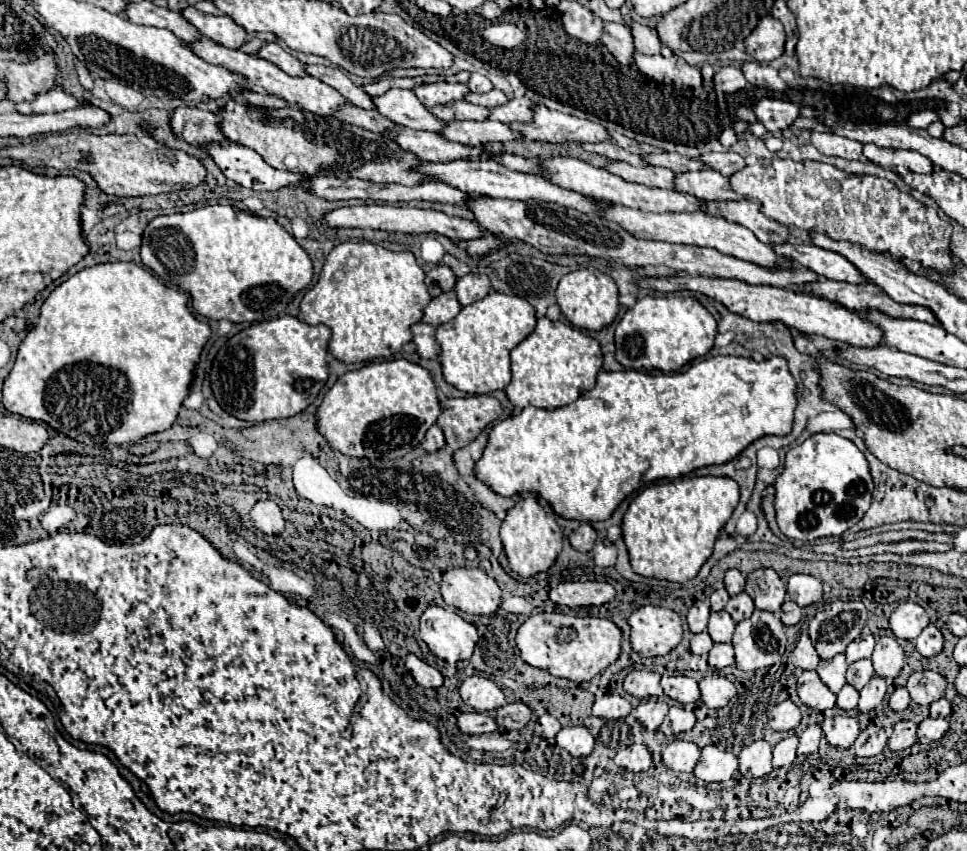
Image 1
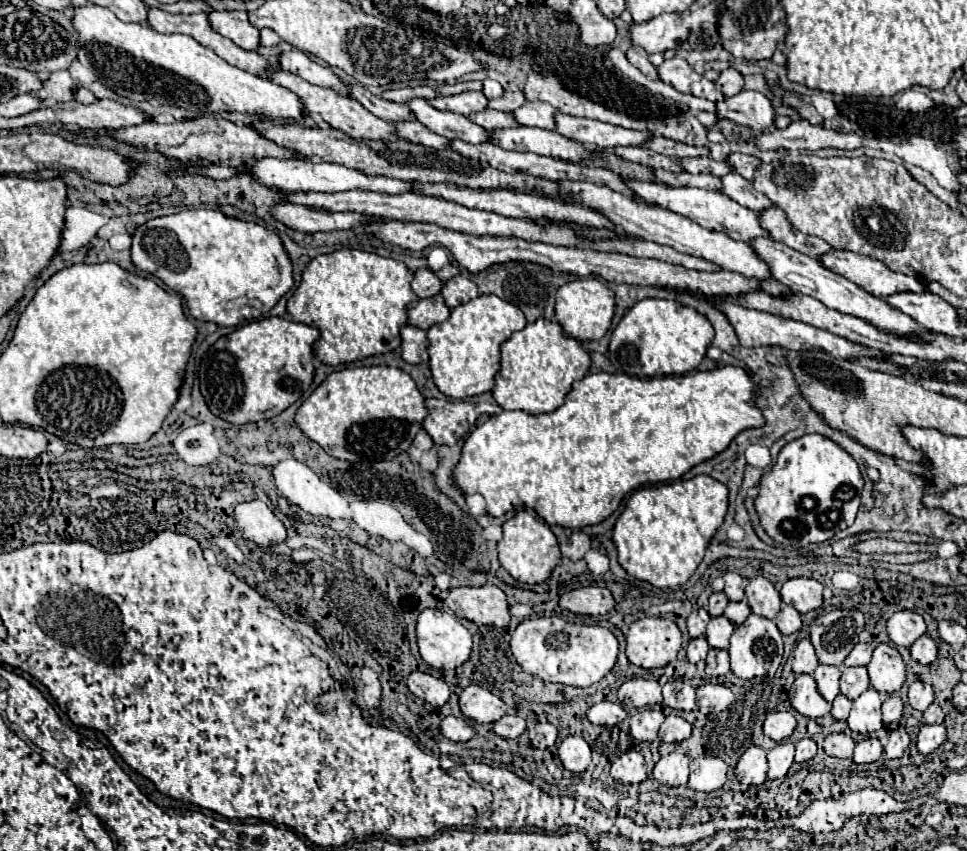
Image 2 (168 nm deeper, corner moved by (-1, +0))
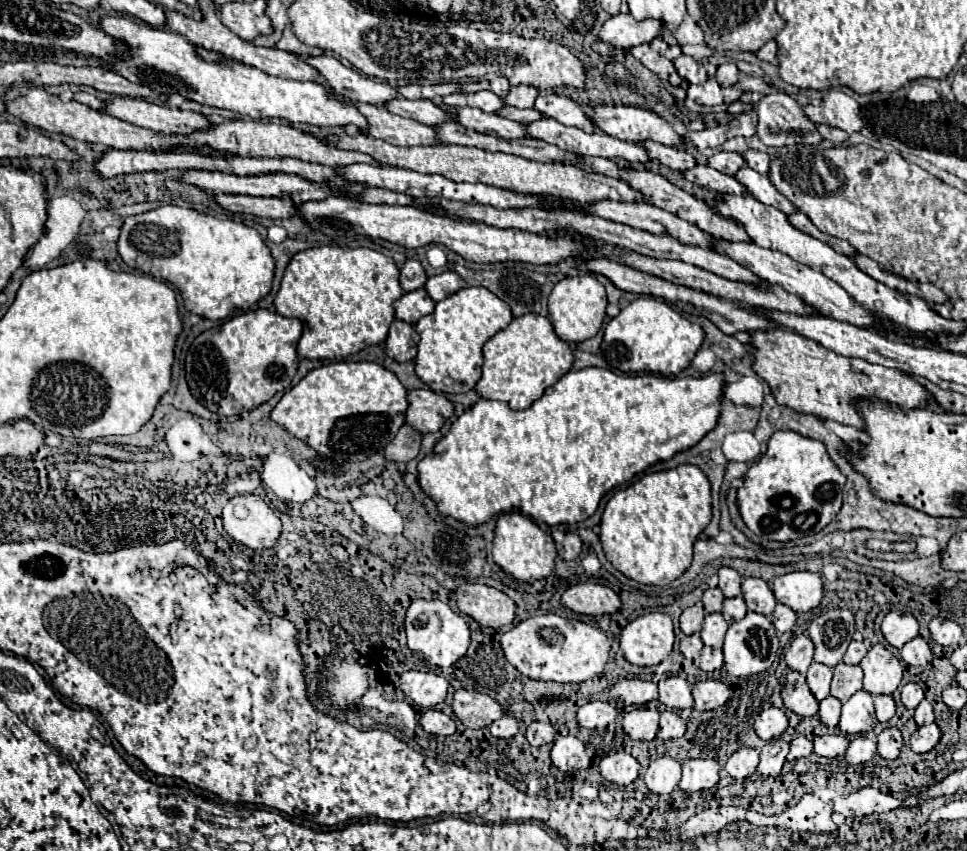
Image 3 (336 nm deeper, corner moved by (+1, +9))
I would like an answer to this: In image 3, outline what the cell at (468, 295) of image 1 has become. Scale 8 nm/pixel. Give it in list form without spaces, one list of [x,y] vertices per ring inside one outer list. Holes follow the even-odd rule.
[[[446,270],[442,274],[436,274],[428,278],[426,282],[426,292],[434,302],[440,302],[452,294],[456,294],[462,288],[462,276],[456,274],[454,270]]]

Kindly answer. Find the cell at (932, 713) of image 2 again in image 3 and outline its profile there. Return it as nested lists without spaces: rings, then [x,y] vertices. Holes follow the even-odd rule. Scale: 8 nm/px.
[[[922,700],[922,702],[916,706],[914,720],[916,720],[916,724],[918,724],[918,726],[934,722],[934,706],[932,706],[928,700]]]

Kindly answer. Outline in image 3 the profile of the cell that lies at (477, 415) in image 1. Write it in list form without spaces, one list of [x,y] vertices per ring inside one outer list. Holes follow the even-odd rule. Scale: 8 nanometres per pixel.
[[[430,388],[410,392],[410,408],[406,412],[406,424],[420,430],[422,434],[438,432],[446,420],[454,414],[454,404]]]

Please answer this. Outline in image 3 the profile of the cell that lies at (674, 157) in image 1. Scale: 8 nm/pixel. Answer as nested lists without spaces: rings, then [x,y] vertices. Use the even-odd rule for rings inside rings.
[[[716,152],[714,156],[708,158],[706,164],[720,170],[722,174],[734,176],[744,166],[744,158],[738,152]]]

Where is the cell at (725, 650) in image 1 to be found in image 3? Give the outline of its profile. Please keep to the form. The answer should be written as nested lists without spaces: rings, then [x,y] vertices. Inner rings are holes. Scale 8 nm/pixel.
[[[704,646],[702,648],[702,660],[700,660],[700,668],[704,672],[714,672],[718,674],[724,666],[724,656],[722,656],[722,650],[716,650],[716,648],[710,648],[710,646]]]

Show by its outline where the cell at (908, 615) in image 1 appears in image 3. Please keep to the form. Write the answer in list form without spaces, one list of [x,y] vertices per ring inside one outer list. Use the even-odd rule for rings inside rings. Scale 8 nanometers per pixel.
[[[888,612],[882,620],[882,634],[894,648],[902,648],[908,640],[918,636],[918,620],[912,612]]]

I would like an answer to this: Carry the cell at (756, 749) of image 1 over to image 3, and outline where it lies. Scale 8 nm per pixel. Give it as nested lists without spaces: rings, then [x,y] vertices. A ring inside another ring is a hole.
[[[740,748],[736,750],[728,762],[726,762],[726,772],[736,778],[736,780],[744,780],[752,774],[756,774],[756,768],[758,768],[758,762],[760,762],[760,754],[758,750],[754,748]]]

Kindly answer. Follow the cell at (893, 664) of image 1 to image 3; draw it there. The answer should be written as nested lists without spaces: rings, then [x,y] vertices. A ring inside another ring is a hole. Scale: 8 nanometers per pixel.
[[[874,644],[862,658],[860,668],[864,670],[864,690],[870,694],[892,694],[902,682],[900,660],[882,644]]]

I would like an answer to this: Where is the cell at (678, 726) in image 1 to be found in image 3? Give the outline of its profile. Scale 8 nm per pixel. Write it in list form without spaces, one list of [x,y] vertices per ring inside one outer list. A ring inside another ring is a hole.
[[[664,710],[660,714],[660,730],[658,730],[658,738],[680,738],[686,732],[686,722],[674,712],[674,710]]]

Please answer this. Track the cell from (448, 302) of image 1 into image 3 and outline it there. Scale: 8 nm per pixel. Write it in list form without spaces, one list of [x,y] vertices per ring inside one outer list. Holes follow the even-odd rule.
[[[424,288],[414,290],[404,294],[400,300],[394,302],[394,310],[396,310],[396,318],[408,322],[408,324],[416,324],[422,316],[428,316],[434,312],[434,300],[428,296],[428,292]]]

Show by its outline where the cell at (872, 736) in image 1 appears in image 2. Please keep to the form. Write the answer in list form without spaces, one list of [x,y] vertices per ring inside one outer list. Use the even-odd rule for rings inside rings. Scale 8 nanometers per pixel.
[[[866,737],[862,739],[856,749],[854,749],[854,755],[852,755],[852,761],[854,763],[874,763],[882,757],[882,745],[876,737]]]

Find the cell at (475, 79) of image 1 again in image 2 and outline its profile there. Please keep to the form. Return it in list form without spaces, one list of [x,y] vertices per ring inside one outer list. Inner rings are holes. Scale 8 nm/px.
[[[486,79],[486,81],[484,81],[484,89],[482,89],[482,93],[484,93],[488,99],[496,99],[496,97],[502,97],[504,89],[502,89],[502,85],[500,85],[498,81]]]

